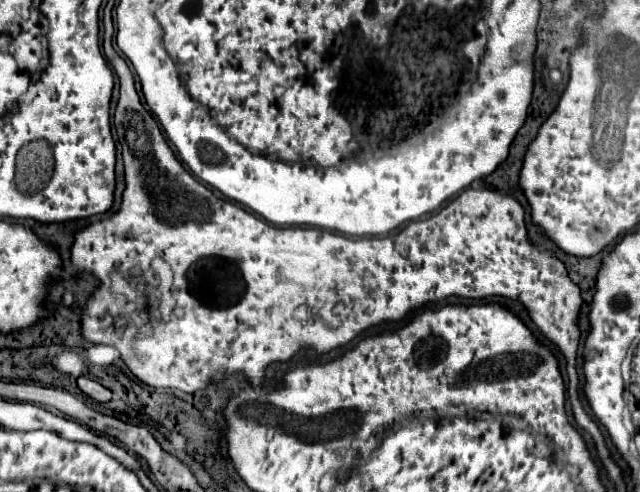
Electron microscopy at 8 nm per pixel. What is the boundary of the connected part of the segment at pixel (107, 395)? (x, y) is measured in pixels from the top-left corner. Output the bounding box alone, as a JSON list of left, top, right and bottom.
[77,376,111,402]

